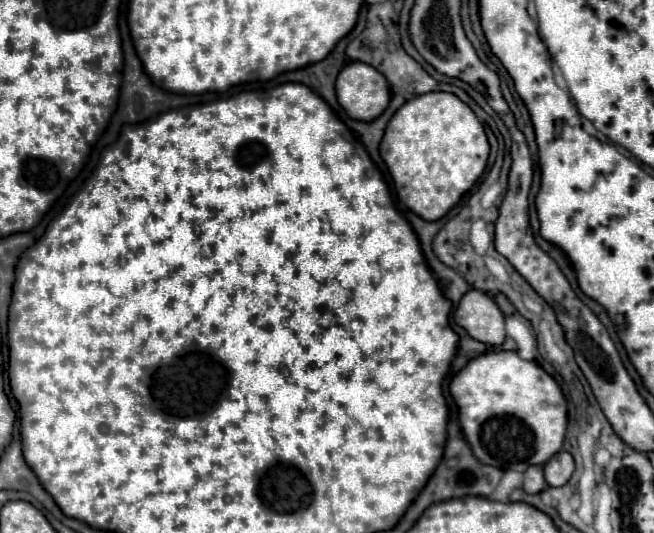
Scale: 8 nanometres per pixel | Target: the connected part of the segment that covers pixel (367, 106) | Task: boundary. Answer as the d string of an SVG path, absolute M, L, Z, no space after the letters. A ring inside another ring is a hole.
M352 61L336 81L338 103L352 119L372 121L384 113L390 103L390 85L372 65Z

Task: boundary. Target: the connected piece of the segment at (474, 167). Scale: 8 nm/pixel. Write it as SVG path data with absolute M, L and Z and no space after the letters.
M432 91L408 99L390 119L380 143L398 199L426 221L442 219L484 173L490 143L474 111L452 93Z

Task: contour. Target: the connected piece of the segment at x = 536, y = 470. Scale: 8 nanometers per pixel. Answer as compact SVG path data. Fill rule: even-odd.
M532 465L524 471L524 491L526 493L540 493L546 487L544 469L540 465Z

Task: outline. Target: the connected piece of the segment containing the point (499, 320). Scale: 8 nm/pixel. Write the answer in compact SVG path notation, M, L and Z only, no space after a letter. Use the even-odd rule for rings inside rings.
M470 289L460 301L454 313L454 321L464 327L470 337L486 345L500 347L506 339L504 313L498 309L496 301L484 291Z

